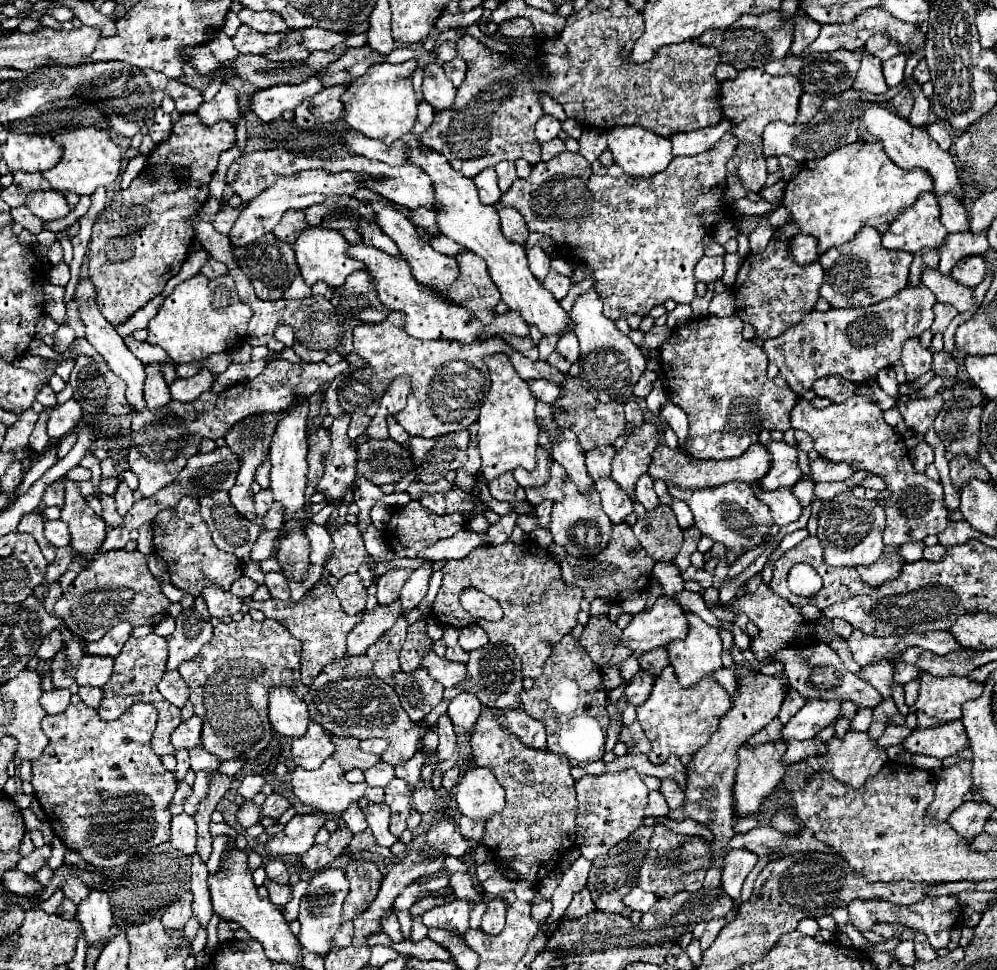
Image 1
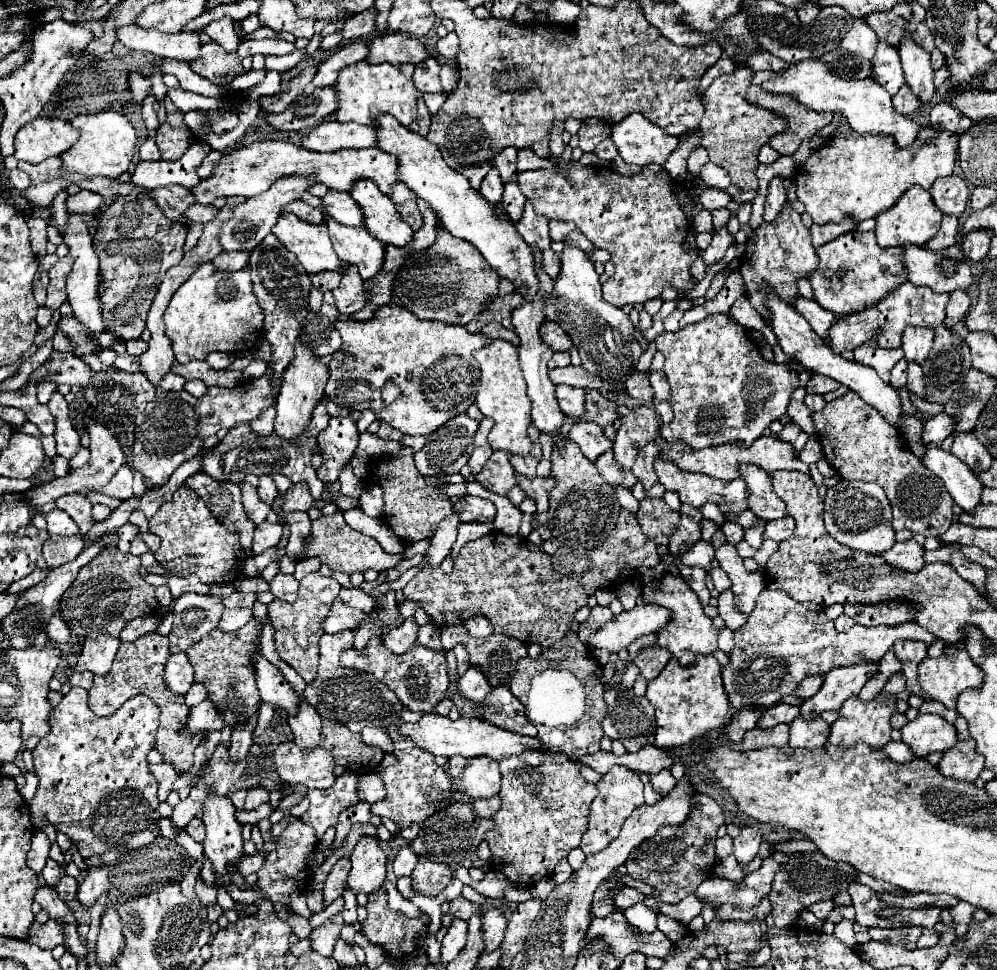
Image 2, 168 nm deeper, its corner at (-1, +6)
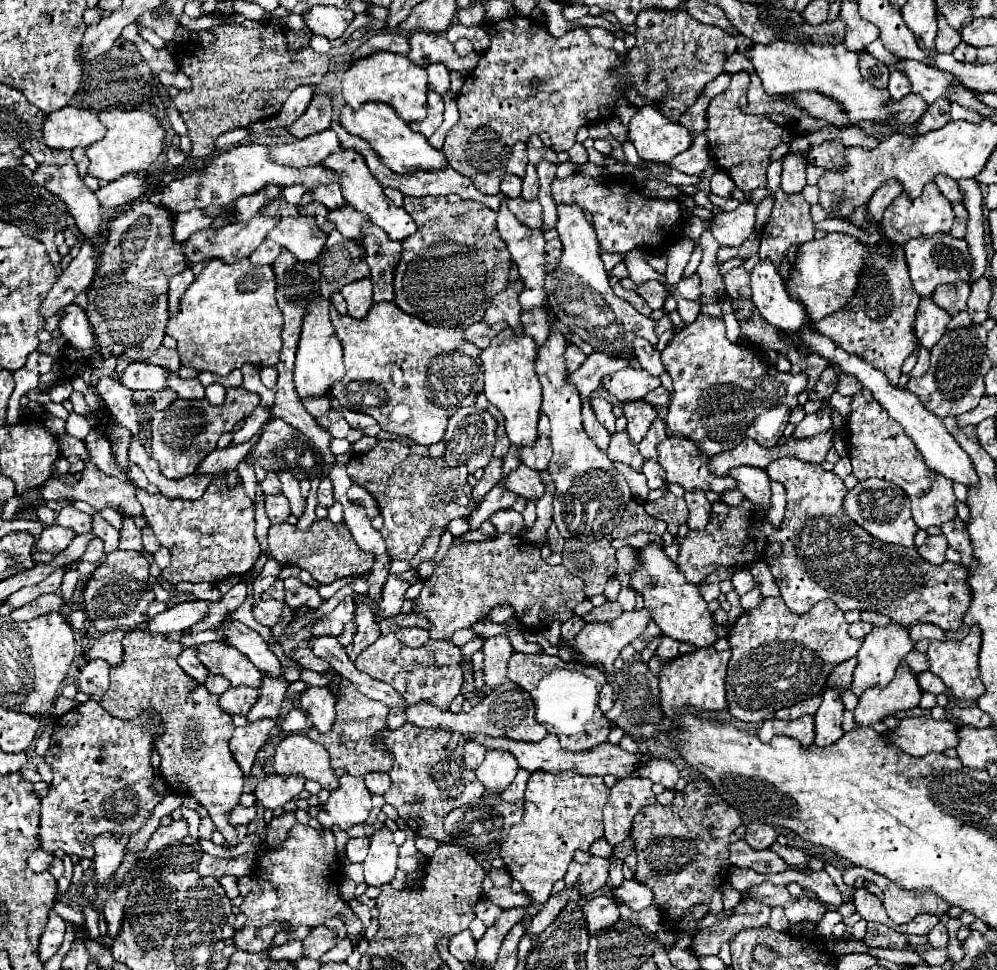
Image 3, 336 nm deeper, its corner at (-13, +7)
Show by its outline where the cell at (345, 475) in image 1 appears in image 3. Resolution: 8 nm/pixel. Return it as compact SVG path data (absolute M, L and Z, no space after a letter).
M331 408L325 416L317 418L317 422L321 422L321 426L325 426L325 430L329 430L335 438L347 438L349 424L347 424L347 420L341 416L341 412L337 412L337 410Z

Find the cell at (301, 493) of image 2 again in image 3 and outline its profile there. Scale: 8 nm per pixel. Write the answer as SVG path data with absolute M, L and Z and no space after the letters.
M329 478L321 480L321 484L317 488L317 504L325 506L325 508L329 508L329 506L335 504L333 502L333 484L329 482Z

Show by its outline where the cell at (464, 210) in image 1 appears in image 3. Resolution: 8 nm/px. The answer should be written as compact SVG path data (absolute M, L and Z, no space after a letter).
M369 102L365 106L361 106L361 110L351 112L347 106L343 106L341 110L341 126L353 134L359 136L363 140L367 140L371 144L371 148L381 156L383 164L389 166L393 172L397 174L409 174L415 170L445 170L449 168L449 162L443 154L443 150L433 148L425 136L421 136L419 132L413 132L409 128L409 124L405 120L401 120L397 116L397 112L385 104L379 102Z

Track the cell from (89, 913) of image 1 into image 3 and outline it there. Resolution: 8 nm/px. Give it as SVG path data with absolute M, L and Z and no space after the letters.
M103 834L101 838L97 838L97 842L93 842L95 848L95 882L103 884L107 882L115 870L119 868L121 860L123 860L123 850L125 844L129 840L125 838L113 838L111 834Z

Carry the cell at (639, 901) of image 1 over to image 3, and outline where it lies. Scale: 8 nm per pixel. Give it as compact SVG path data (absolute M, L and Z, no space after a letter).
M635 878L633 880L625 880L619 888L613 890L613 894L617 898L621 898L635 912L653 904L653 892L645 884L637 882Z

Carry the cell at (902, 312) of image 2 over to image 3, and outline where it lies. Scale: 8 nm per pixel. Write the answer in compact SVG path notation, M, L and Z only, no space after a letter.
M957 284L957 286L939 286L933 292L933 302L947 310L949 316L955 316L967 308L967 298L969 298L969 284Z

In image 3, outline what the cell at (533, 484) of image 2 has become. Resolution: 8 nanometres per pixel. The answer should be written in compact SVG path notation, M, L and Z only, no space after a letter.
M521 464L515 472L511 472L505 478L505 486L529 500L539 500L545 494L545 484L543 484L539 472L529 470L525 464Z

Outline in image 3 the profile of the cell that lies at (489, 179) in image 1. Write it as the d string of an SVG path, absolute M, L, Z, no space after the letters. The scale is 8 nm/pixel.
M505 174L501 180L501 194L507 198L519 198L519 192L521 192L521 178Z

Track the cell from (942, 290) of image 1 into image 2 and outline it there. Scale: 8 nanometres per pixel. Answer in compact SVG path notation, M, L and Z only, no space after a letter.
M903 245L903 267L907 269L907 281L913 283L915 287L929 287L935 293L951 293L955 289L967 291L969 285L973 283L969 263L959 249L959 245L945 247L941 251L929 251L927 247L921 245Z

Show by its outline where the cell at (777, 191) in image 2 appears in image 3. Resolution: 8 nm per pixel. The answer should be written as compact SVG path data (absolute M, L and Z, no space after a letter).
M787 154L783 158L783 176L781 176L781 190L787 194L801 192L805 186L805 158Z

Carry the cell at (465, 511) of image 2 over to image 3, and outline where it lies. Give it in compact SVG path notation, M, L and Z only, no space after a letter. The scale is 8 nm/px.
M511 508L493 512L493 514L489 516L489 520L491 520L491 524L497 528L497 532L509 532L509 534L515 534L515 536L517 536L517 534L525 528L523 516L521 516L519 512L515 512L515 510L511 510Z

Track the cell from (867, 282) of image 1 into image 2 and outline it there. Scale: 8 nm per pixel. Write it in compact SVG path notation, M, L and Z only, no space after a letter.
M849 231L849 235L841 235L817 249L819 265L815 273L807 279L813 287L813 301L817 301L823 309L835 315L847 315L861 311L865 307L873 307L879 299L889 295L889 291L897 289L905 283L907 271L903 269L903 249L889 247L881 249L875 241L875 233L867 231Z

